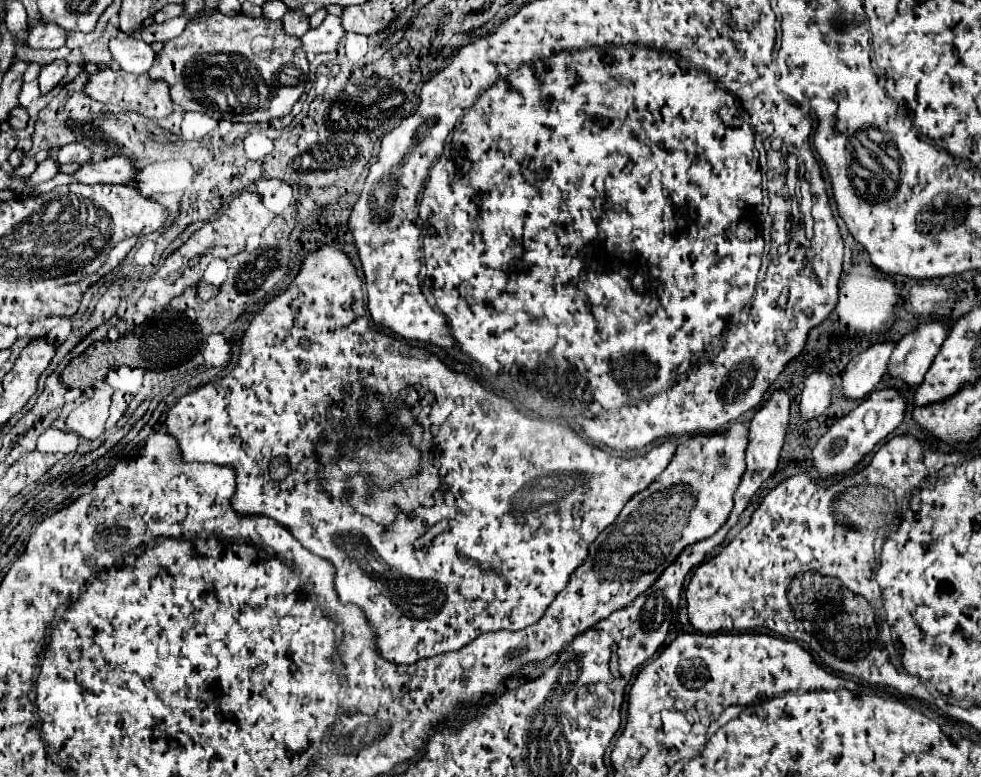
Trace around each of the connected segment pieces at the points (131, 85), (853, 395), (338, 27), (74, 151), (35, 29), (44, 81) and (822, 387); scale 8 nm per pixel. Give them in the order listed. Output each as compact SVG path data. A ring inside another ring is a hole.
M92 64L94 72L88 74L86 82L86 96L104 102L104 104L114 104L120 106L122 110L134 110L146 118L164 118L174 112L174 104L170 100L168 84L164 80L150 80L148 74L142 76L130 76L128 72L122 72L120 68L112 68L106 64ZM102 78L102 82L100 82Z
M882 342L866 348L842 372L842 394L850 400L860 400L870 394L886 372L894 342Z
M328 14L318 28L308 30L302 36L302 44L308 54L324 54L324 52L334 52L342 36L344 36L344 28L340 18Z
M70 144L70 146L64 146L57 154L57 161L63 164L86 164L86 162L90 162L90 158L92 158L92 154L90 154L88 148L84 148L82 144Z
M42 20L28 28L28 44L32 48L50 48L56 50L66 42L66 30L58 28L58 24L44 24Z
M54 60L54 62L46 64L46 66L42 66L40 76L38 76L38 84L40 84L42 94L48 94L54 86L58 86L58 82L66 74L66 66L68 66L66 60Z
M812 372L806 382L800 396L798 412L804 420L812 420L822 416L832 398L832 376L828 372Z

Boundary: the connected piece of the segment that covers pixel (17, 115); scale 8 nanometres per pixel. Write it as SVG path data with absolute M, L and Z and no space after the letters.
M20 106L14 108L14 112L10 112L8 124L10 124L12 128L26 128L26 124L28 124L28 114L26 114L26 110L20 108Z

